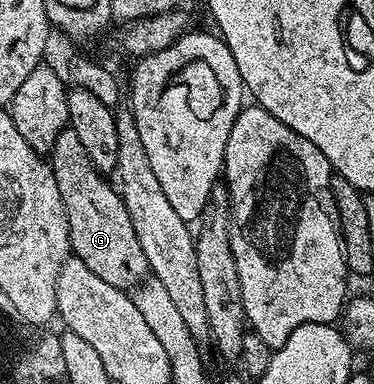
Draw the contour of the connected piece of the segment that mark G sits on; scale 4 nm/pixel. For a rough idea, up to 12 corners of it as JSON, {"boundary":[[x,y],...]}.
{"boundary":[[77,132],[49,155],[71,254],[105,284],[148,277],[122,196]]}

